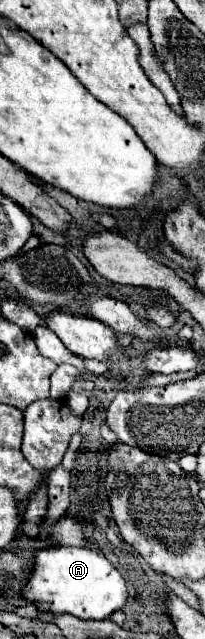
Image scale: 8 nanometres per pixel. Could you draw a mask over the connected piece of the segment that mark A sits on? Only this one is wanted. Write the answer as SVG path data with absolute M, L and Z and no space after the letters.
M54 547L42 549L34 555L34 569L20 589L20 595L36 605L38 611L52 615L74 615L78 619L108 619L116 609L128 601L128 587L118 569L104 557L104 553L86 547Z

